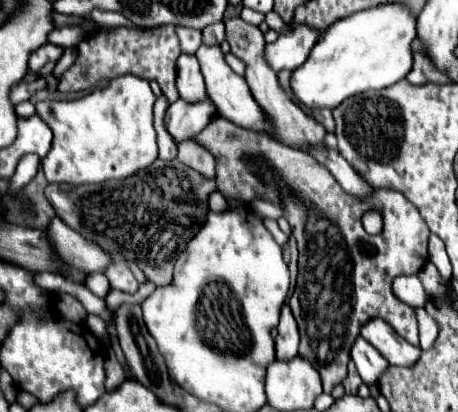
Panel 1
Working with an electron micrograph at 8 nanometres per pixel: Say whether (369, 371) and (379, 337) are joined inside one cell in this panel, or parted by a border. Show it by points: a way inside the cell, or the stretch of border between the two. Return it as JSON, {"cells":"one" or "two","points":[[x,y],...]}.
{"cells":"two","points":[[359,335],[362,335],[364,339],[367,339],[386,358],[386,361],[388,361],[389,365]]}

